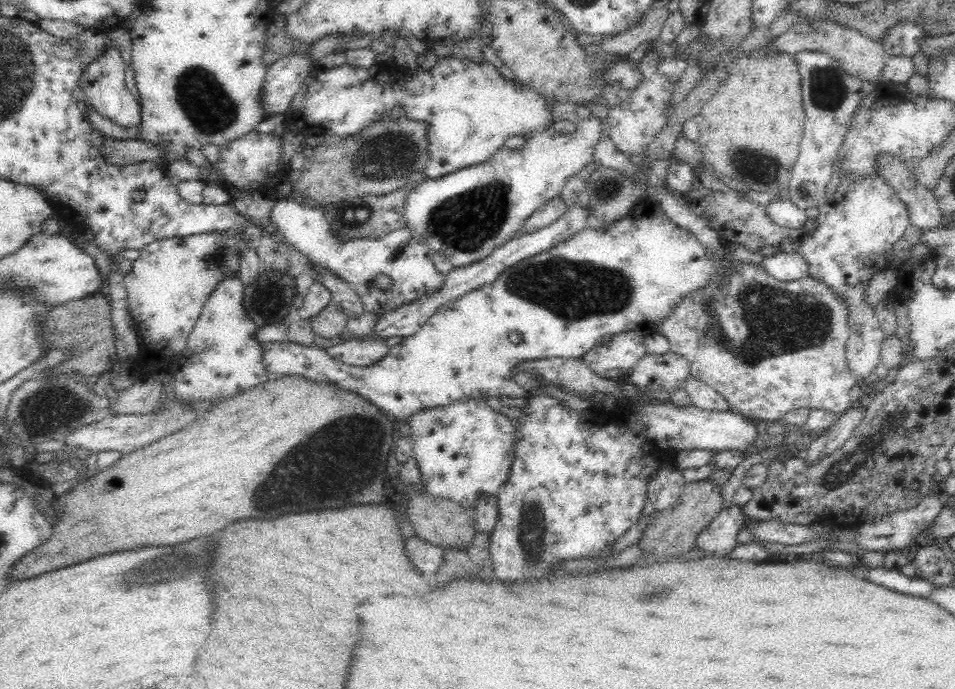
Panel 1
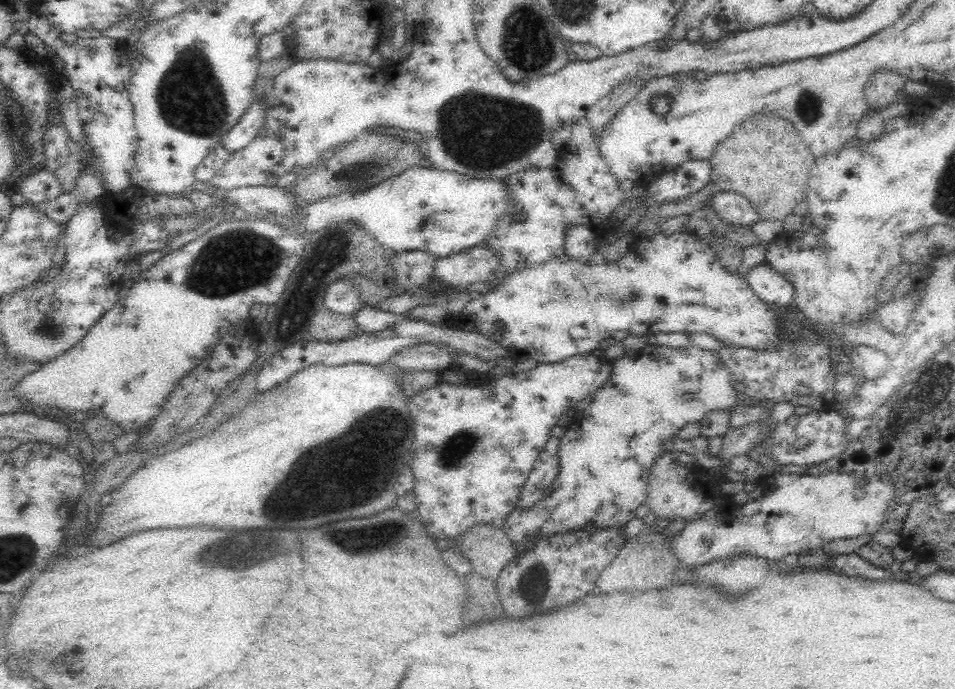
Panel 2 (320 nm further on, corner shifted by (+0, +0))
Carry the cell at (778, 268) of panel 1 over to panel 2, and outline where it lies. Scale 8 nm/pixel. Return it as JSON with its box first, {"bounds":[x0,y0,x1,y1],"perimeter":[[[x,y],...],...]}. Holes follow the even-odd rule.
{"bounds":[744,263,794,309],"perimeter":[[[768,263],[745,269],[744,276],[760,301],[778,309],[793,305],[794,287]]]}

